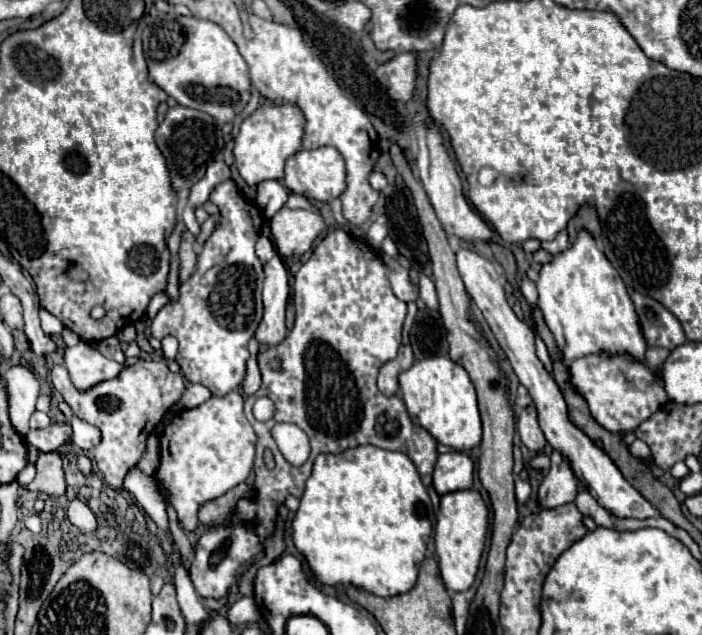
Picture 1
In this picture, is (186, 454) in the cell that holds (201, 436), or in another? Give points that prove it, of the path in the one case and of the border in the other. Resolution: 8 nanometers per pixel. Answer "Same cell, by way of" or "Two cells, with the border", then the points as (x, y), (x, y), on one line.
Same cell, by way of (193, 445)

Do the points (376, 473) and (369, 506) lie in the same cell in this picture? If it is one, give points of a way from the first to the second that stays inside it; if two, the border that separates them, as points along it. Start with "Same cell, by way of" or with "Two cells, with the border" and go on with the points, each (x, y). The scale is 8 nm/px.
Same cell, by way of (368, 495)

